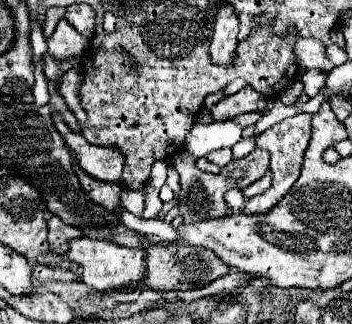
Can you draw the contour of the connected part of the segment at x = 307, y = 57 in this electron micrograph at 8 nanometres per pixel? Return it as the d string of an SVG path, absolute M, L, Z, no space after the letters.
M299 39L295 43L295 57L299 65L307 69L321 69L321 71L331 71L335 65L325 53L325 43L321 39Z

